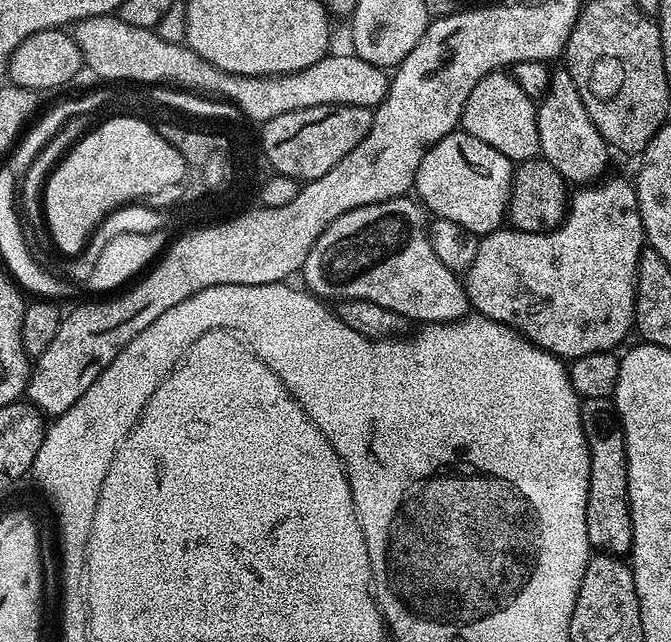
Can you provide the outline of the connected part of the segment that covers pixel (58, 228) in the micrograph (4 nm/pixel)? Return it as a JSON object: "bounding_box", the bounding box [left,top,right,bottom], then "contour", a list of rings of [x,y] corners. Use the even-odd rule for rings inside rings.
{"bounding_box":[42,115,188,258],"contour":[[[113,115],[111,119],[105,124],[97,123],[91,132],[69,148],[43,187],[42,209],[46,229],[55,251],[60,254],[65,252],[63,255],[68,258],[84,251],[93,232],[111,212],[124,205],[147,201],[147,196],[160,196],[175,184],[175,188],[183,185],[188,178],[188,167],[182,154],[178,154],[178,150],[174,150],[174,146],[162,138],[158,127],[134,115]]]}

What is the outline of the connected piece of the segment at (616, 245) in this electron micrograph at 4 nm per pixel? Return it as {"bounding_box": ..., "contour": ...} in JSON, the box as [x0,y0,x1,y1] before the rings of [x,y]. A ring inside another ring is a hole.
{"bounding_box":[462,179,646,362],"contour":[[[601,179],[599,182],[593,182],[573,191],[570,196],[568,210],[564,213],[564,222],[558,228],[543,232],[518,232],[511,226],[501,226],[495,232],[489,232],[487,236],[479,237],[473,264],[470,265],[462,280],[469,305],[479,315],[490,318],[499,324],[510,326],[516,332],[522,333],[531,344],[537,344],[539,348],[547,352],[553,352],[555,356],[560,357],[565,362],[577,360],[586,354],[610,352],[619,349],[619,344],[627,338],[628,331],[630,333],[633,331],[636,323],[636,290],[640,282],[640,256],[646,251],[642,214],[638,210],[635,183],[631,179],[608,179]]]}

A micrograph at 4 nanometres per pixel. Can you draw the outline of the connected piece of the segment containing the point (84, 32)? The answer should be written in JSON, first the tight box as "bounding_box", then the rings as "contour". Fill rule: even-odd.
{"bounding_box":[74,14,389,126],"contour":[[[116,14],[77,20],[74,35],[87,71],[101,76],[104,82],[123,80],[136,86],[175,86],[208,98],[219,98],[235,105],[249,121],[257,120],[260,126],[278,118],[278,114],[314,106],[341,104],[375,110],[388,96],[389,73],[355,54],[329,54],[314,62],[314,66],[306,66],[306,70],[281,76],[239,76],[218,70],[218,66],[206,62],[187,43],[166,42],[153,29],[130,26],[130,22],[122,22]]]}

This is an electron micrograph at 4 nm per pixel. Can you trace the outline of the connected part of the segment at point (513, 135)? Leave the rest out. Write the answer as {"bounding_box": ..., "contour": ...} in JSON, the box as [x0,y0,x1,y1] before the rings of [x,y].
{"bounding_box":[459,70,540,162],"contour":[[[497,70],[486,74],[470,90],[470,98],[466,98],[464,109],[460,115],[459,127],[466,134],[478,138],[478,142],[486,142],[486,146],[494,146],[498,154],[506,154],[513,162],[531,160],[539,153],[540,139],[536,125],[537,101],[531,100],[518,86],[518,82],[507,71]]]}

